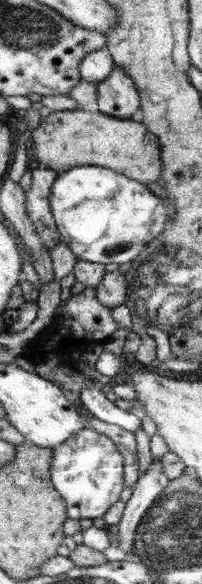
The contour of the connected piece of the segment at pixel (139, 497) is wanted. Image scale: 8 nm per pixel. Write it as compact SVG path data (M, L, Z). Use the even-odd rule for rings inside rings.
M155 455L150 465L147 472L132 486L132 495L127 500L123 516L117 524L121 536L121 542L117 546L126 551L130 560L134 560L132 554L134 536L141 519L170 481L163 473L163 464L158 455Z

